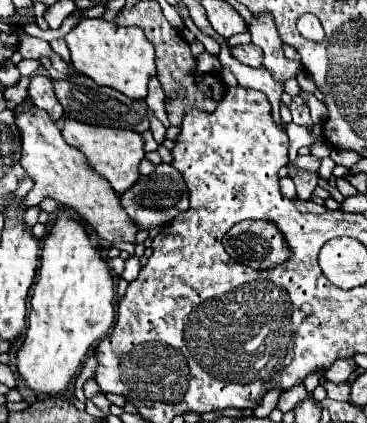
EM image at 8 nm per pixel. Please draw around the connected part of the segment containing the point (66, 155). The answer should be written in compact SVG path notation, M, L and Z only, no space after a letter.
M22 107L16 109L18 117L16 123L22 131L22 167L26 173L34 179L32 191L22 201L24 209L36 207L42 199L50 197L62 205L66 205L70 211L78 213L102 239L110 243L136 243L136 223L126 215L124 207L120 205L120 195L110 187L106 177L98 175L86 161L86 157L70 147L60 129L44 115L44 111L38 111L38 107L32 107L30 111L22 111Z

